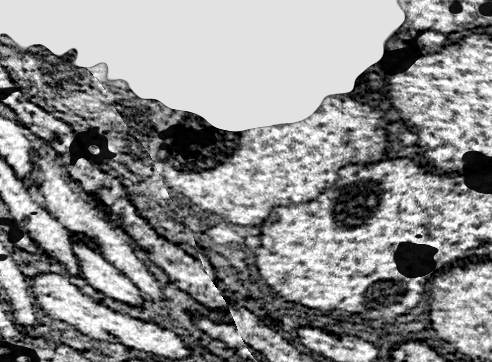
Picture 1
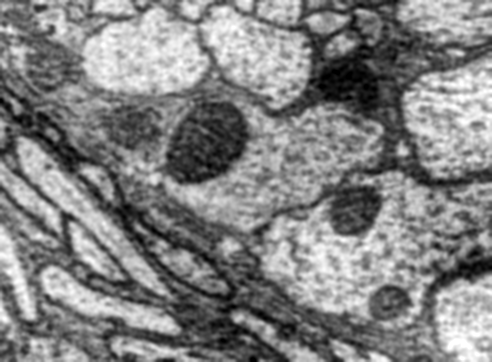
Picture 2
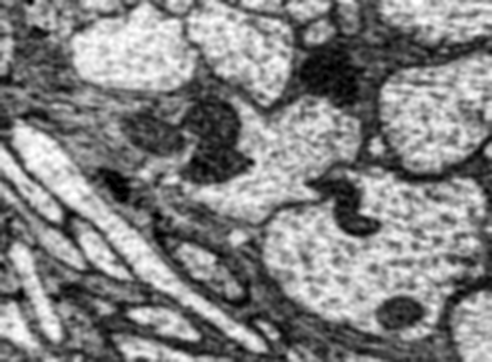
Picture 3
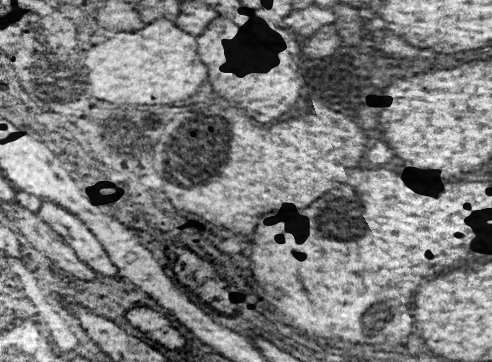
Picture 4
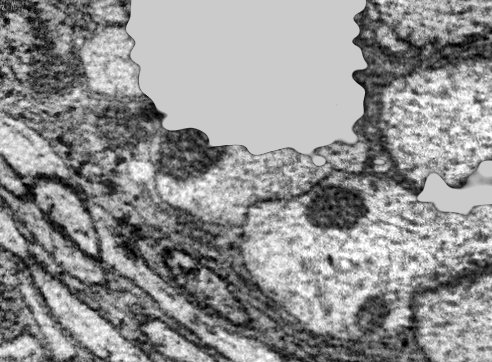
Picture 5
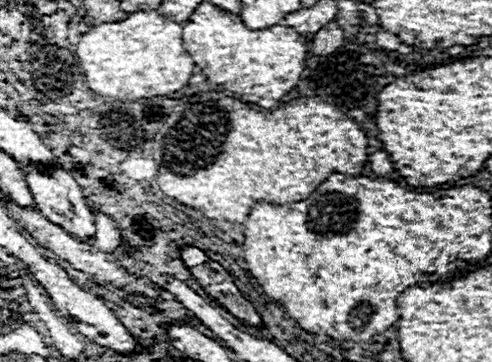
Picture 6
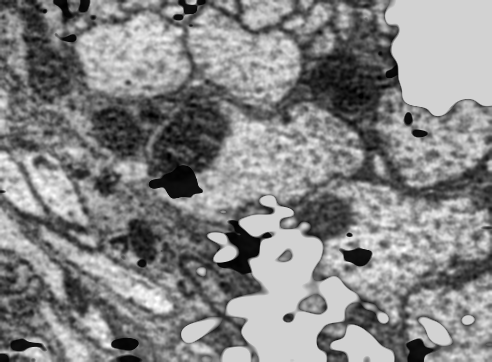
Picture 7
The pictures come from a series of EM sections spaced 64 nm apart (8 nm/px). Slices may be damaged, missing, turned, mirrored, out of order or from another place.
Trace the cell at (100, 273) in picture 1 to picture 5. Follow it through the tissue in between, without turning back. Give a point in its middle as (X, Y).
(66, 207)

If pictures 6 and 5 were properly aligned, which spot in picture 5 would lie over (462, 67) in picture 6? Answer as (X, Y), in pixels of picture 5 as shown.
(455, 69)

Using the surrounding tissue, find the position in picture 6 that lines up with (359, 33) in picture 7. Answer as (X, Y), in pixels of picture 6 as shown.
(360, 30)

